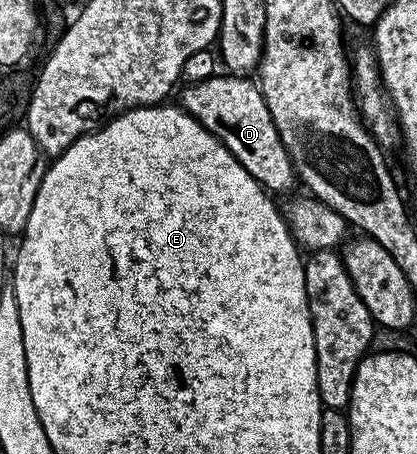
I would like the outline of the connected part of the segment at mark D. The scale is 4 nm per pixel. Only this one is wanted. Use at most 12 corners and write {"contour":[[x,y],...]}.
{"contour":[[188,84],[179,107],[269,193],[298,184],[259,87]]}

